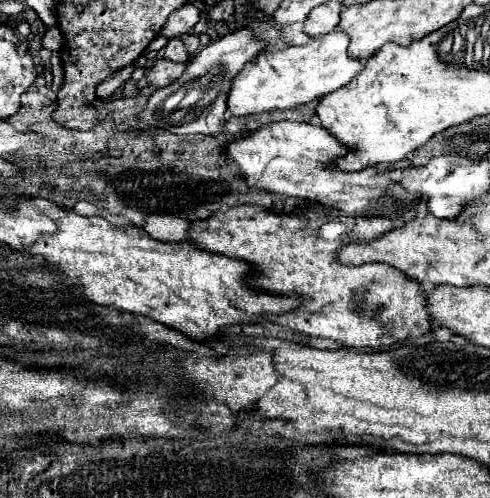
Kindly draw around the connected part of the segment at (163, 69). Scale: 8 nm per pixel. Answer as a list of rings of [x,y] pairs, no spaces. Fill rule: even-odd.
[[[161,58],[161,60],[157,60],[157,64],[147,72],[147,80],[149,80],[149,84],[151,84],[153,88],[163,88],[163,86],[171,84],[173,80],[181,78],[183,72],[185,72],[185,68],[187,68],[187,62],[185,62],[185,64],[175,64],[175,62],[171,62],[171,60]]]

